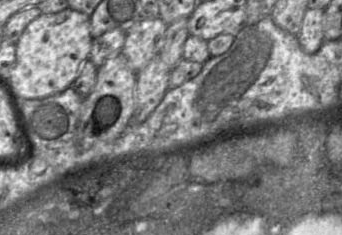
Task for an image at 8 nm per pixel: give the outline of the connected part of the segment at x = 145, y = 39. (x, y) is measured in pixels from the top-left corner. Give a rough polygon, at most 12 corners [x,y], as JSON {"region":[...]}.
{"region":[[141,19],[121,54],[138,72],[159,54],[167,24]]}

